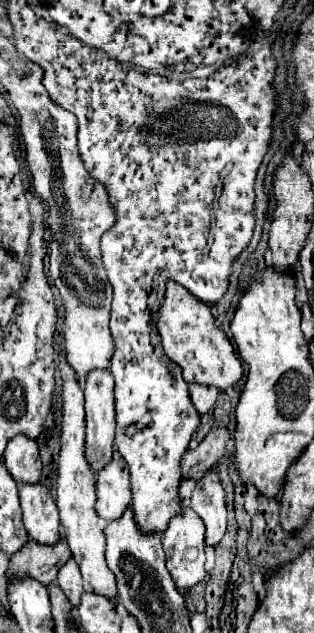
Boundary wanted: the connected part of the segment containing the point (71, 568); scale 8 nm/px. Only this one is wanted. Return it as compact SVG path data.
M70 559L64 567L60 567L58 577L56 577L58 587L66 593L66 597L70 599L70 603L74 607L78 607L80 603L80 595L84 591L82 587L82 575L80 575L80 567L76 567L76 561Z

